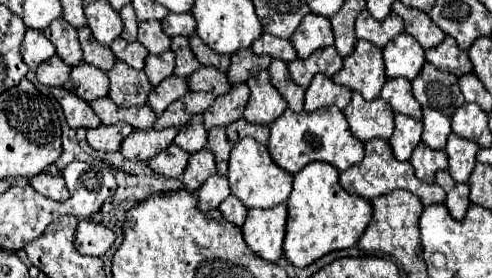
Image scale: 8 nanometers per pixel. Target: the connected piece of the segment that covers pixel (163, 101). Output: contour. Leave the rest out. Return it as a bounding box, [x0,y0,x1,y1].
[147,75,189,115]

